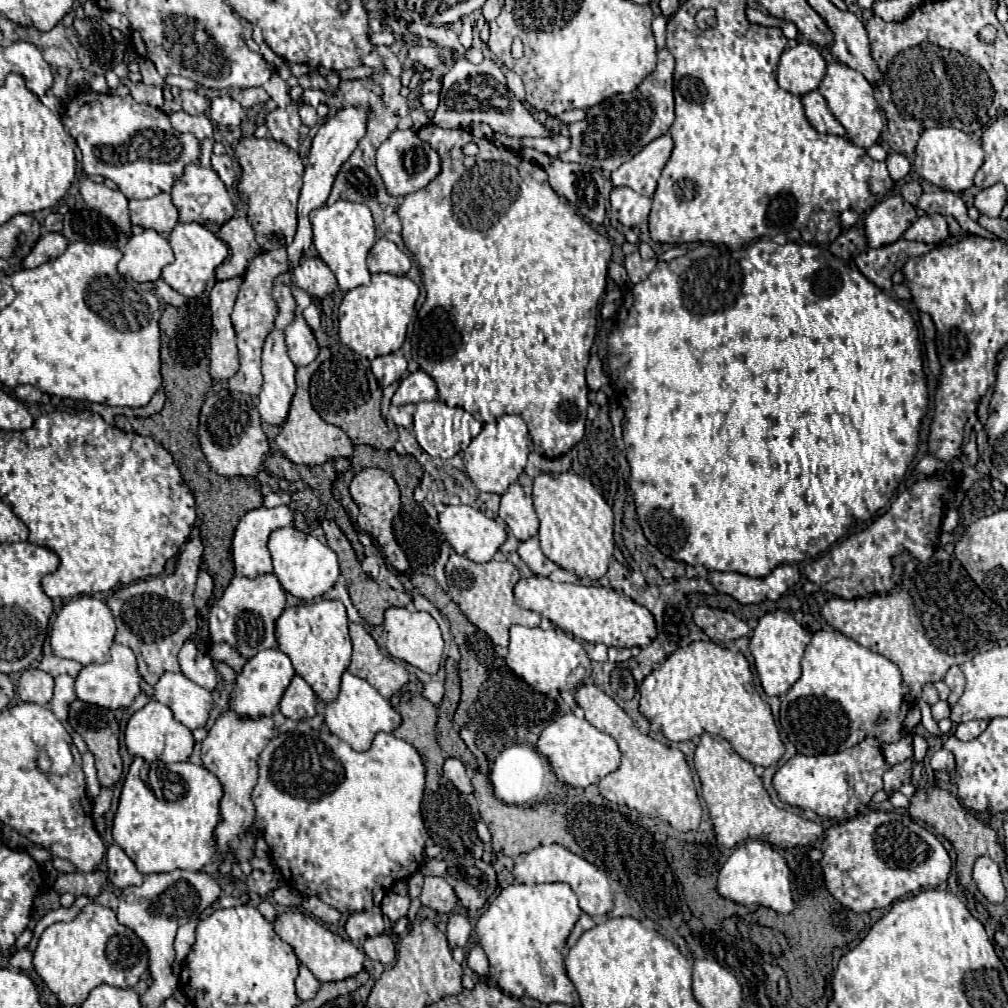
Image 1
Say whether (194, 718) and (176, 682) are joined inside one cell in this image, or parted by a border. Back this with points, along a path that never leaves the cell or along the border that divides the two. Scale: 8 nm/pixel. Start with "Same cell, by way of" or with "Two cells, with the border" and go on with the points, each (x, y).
Same cell, by way of (196, 716)

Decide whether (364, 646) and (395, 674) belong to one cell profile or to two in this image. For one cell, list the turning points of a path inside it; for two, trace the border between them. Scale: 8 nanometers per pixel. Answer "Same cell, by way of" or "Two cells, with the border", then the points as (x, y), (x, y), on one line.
Same cell, by way of (378, 668)

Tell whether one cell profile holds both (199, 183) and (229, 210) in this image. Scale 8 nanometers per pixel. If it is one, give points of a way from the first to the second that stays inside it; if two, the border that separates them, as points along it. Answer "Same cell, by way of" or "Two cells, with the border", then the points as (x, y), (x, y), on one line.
Same cell, by way of (216, 189)

